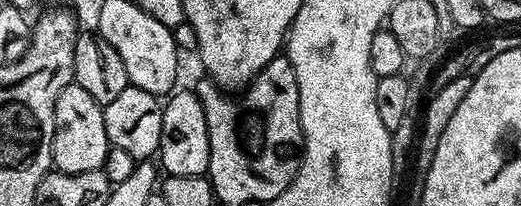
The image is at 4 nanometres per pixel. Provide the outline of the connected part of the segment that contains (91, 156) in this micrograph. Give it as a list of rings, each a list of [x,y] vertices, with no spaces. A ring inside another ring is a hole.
[[[76,82],[67,83],[62,93],[58,93],[54,105],[53,168],[62,173],[99,171],[106,161],[109,146],[101,103],[94,101],[94,97],[90,97],[90,93],[86,93],[86,89],[82,89]]]

